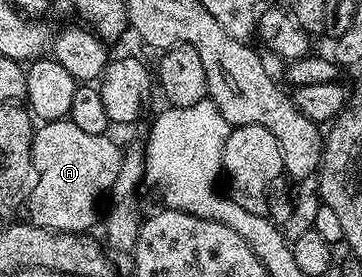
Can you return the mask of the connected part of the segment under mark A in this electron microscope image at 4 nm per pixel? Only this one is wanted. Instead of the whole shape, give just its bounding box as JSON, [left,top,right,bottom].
[27,119,123,233]

